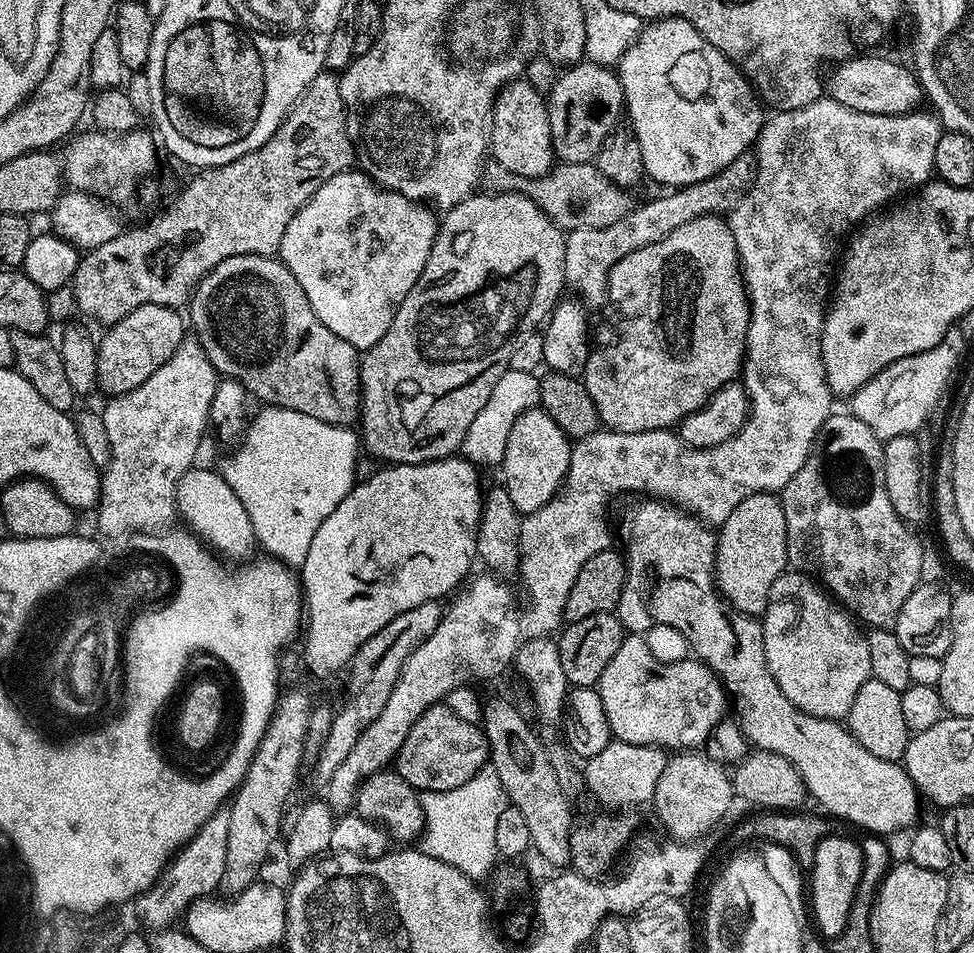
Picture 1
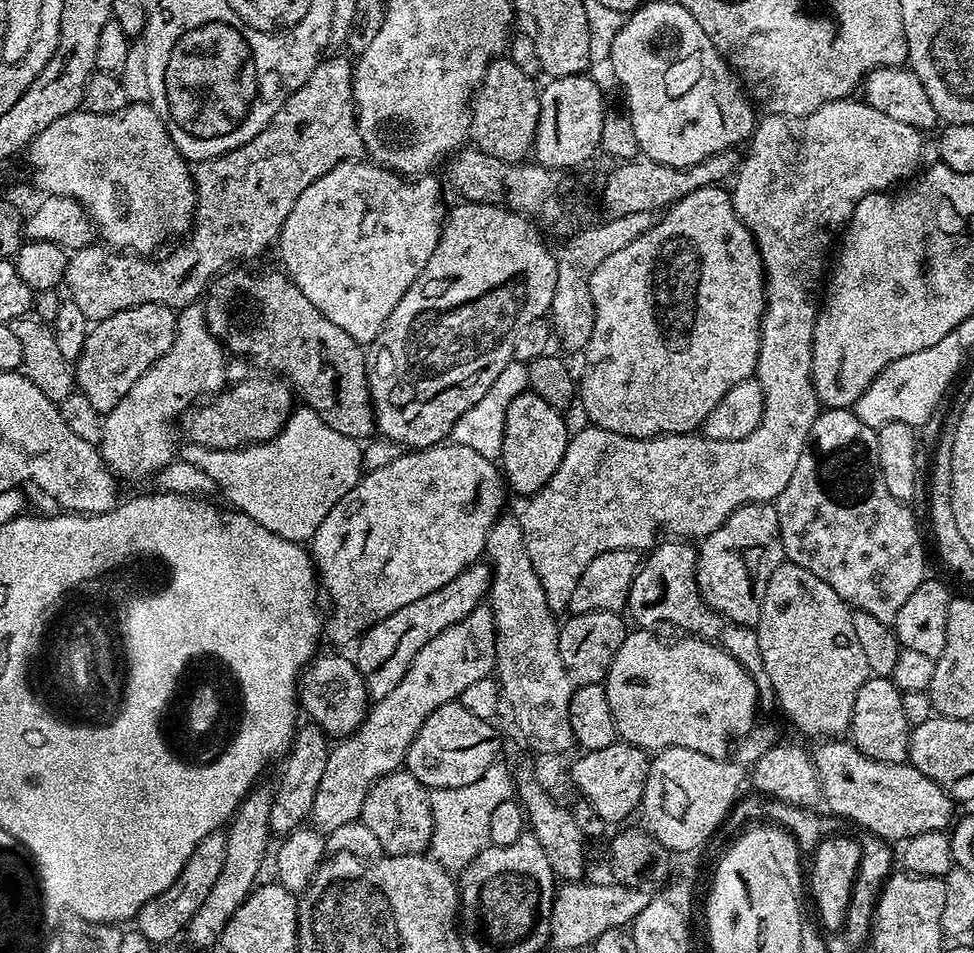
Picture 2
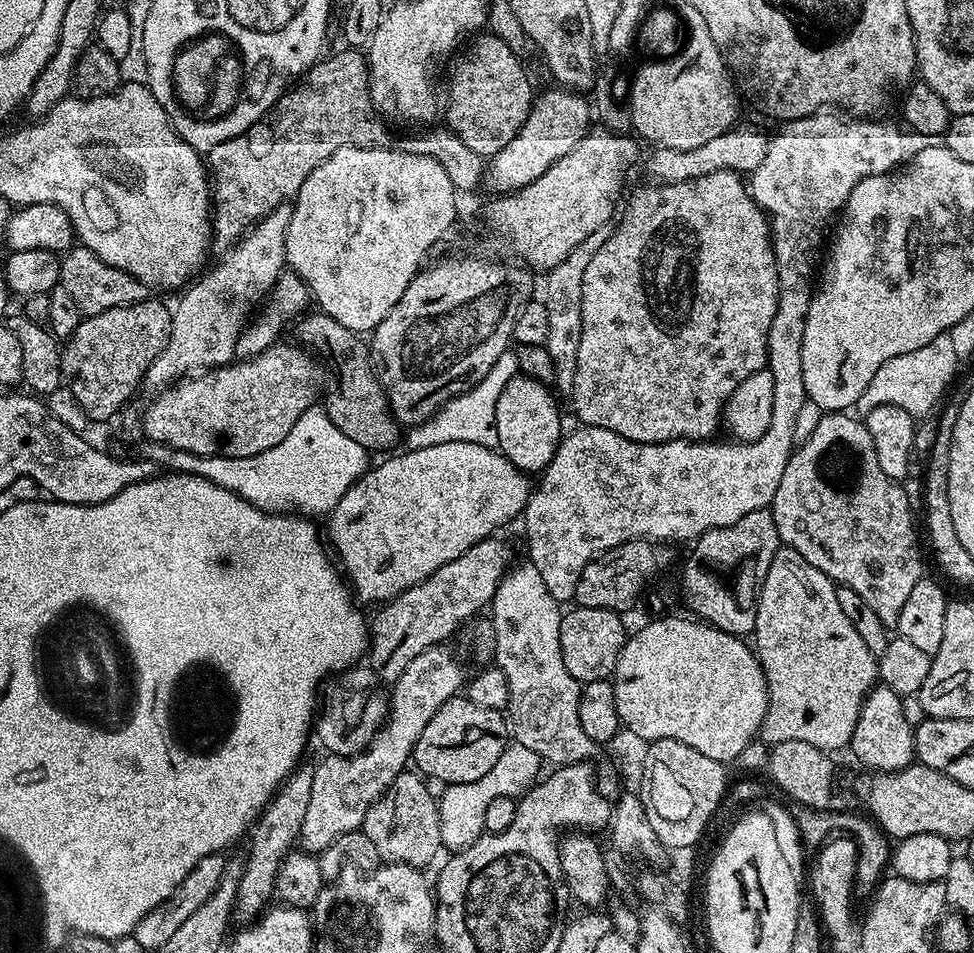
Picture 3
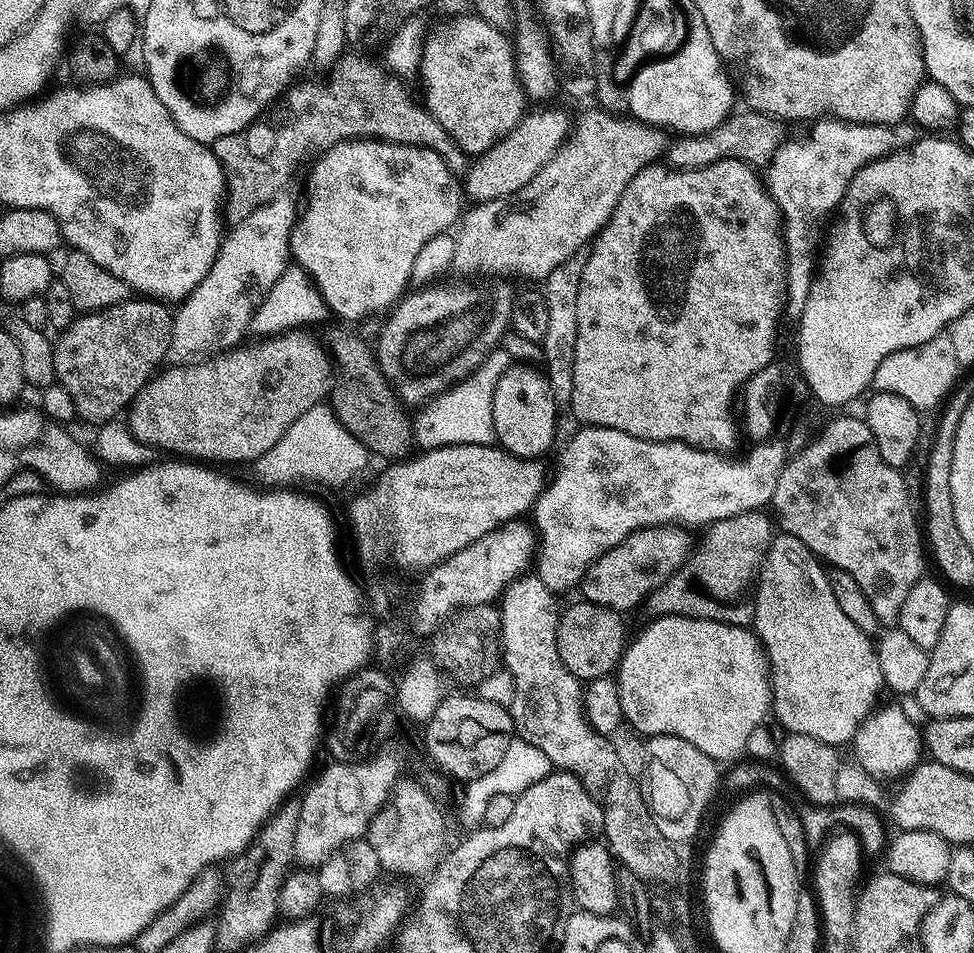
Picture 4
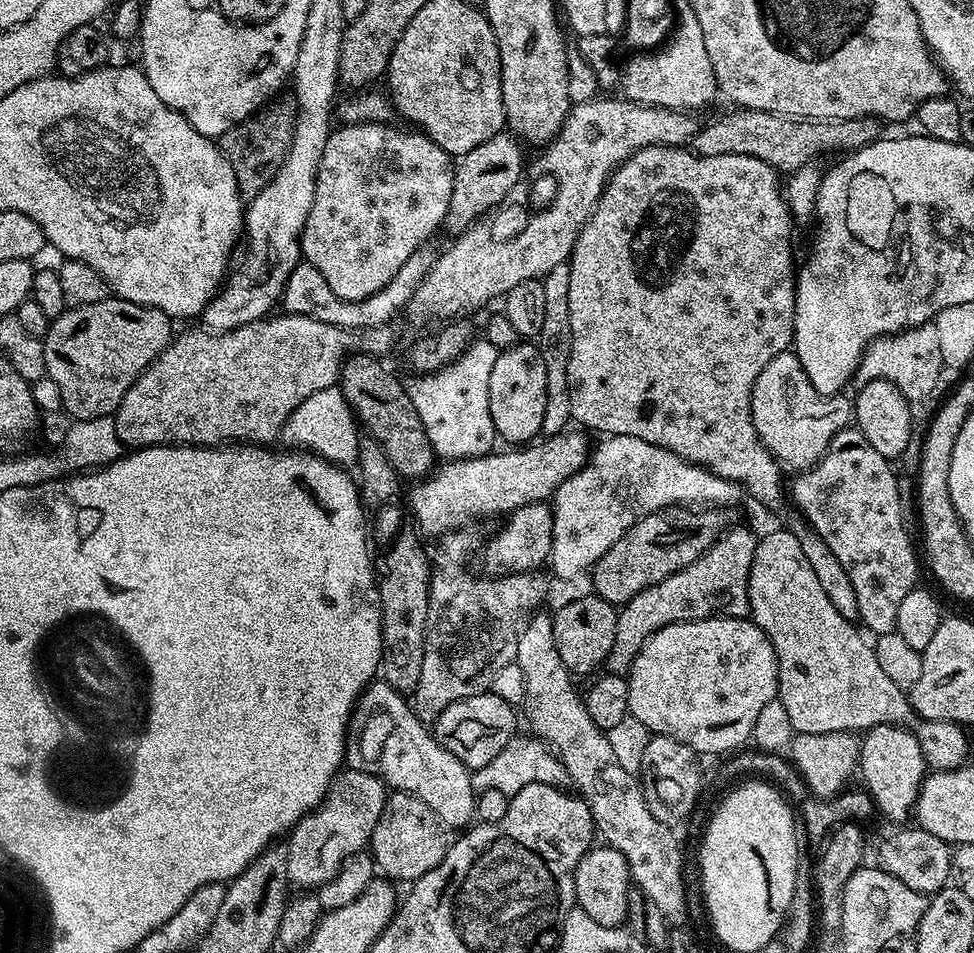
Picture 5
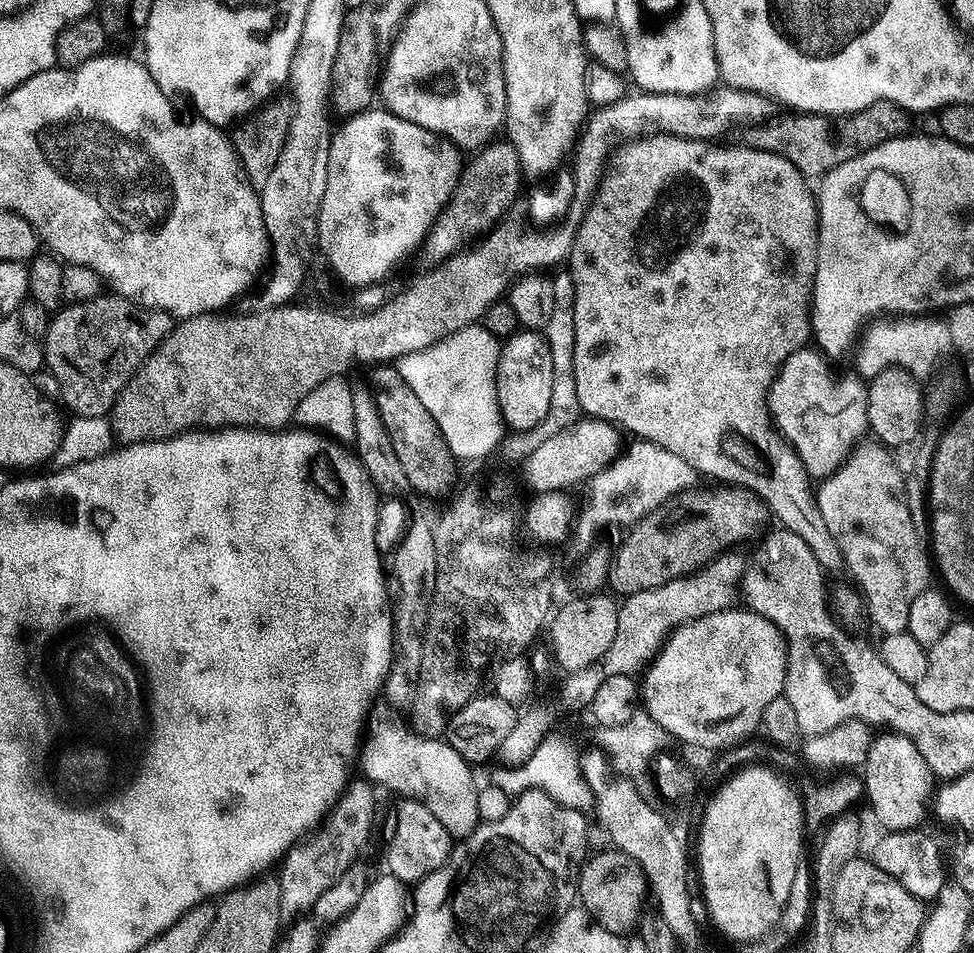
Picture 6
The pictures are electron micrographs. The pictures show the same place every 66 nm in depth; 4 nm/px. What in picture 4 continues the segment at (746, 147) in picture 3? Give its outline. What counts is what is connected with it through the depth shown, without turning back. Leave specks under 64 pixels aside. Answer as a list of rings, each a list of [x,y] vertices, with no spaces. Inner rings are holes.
[[[751,110],[743,111],[733,111],[709,132],[702,132],[698,136],[681,135],[673,139],[666,153],[667,163],[674,168],[705,168],[719,160],[740,160],[753,166],[767,165],[786,139],[785,125],[777,117]]]

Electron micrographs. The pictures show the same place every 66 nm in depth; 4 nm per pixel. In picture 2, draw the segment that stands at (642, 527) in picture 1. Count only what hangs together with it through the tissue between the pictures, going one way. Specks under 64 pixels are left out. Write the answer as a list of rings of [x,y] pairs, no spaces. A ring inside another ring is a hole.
[[[668,538],[665,544],[659,544],[657,543],[643,557],[640,567],[636,569],[636,576],[632,579],[628,591],[627,615],[629,617],[632,615],[636,619],[636,624],[640,626],[648,620],[653,620],[657,626],[663,626],[664,623],[677,624],[678,627],[685,628],[683,630],[685,633],[719,644],[752,675],[756,682],[759,703],[771,705],[774,697],[770,678],[762,666],[762,650],[758,650],[756,629],[741,624],[731,624],[704,601],[696,581],[698,552],[693,545],[692,548],[688,545],[691,543]],[[828,738],[811,753],[816,764],[816,776],[820,780],[823,803],[828,803],[827,811],[845,821],[853,820],[864,827],[865,833],[881,836],[889,842],[903,842],[912,836],[927,832],[943,832],[953,823],[952,807],[954,801],[936,780],[926,778],[911,762],[887,764],[863,756],[855,744],[844,738]]]

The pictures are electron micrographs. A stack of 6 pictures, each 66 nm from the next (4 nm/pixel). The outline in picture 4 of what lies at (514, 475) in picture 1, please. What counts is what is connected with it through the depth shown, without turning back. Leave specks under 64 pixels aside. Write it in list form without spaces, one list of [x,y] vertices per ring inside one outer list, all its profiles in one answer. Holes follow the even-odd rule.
[[[516,362],[505,369],[494,386],[492,417],[496,431],[495,443],[511,456],[543,457],[543,452],[556,436],[558,413],[550,394],[550,384],[539,367]]]

